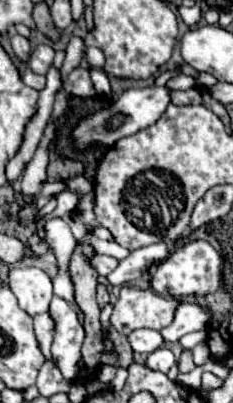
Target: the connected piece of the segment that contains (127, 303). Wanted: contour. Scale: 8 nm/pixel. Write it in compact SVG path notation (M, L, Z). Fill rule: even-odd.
M122 287L110 323L122 335L150 327L150 323L156 323L156 329L164 329L172 323L172 315L178 305L178 299L162 297L152 289Z

